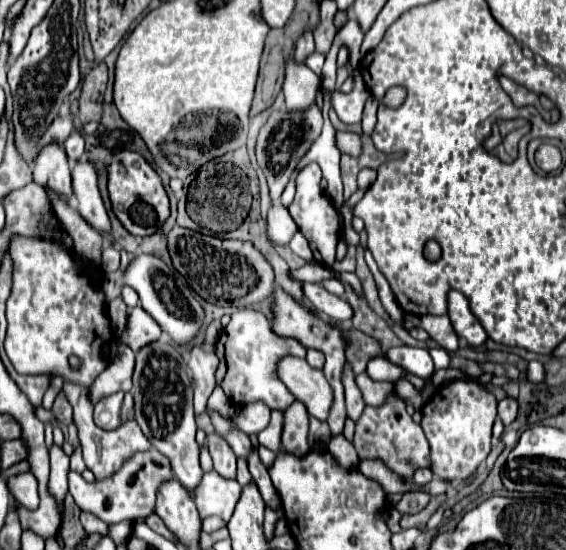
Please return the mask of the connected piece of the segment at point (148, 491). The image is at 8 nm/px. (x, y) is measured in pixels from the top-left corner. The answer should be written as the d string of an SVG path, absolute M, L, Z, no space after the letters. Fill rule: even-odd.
M156 449L132 455L112 475L112 483L108 479L88 483L88 481L82 479L80 473L74 473L74 471L70 471L70 475L68 475L70 493L76 501L76 505L82 511L88 511L88 513L96 515L98 519L102 519L108 525L114 525L114 523L120 523L120 521L136 521L136 519L142 519L142 517L148 517L150 513L154 513L156 493L158 493L160 485L170 481L170 479L174 479L170 461L162 453L158 453Z

